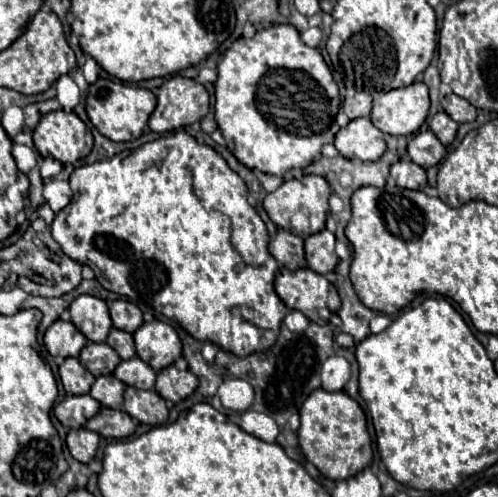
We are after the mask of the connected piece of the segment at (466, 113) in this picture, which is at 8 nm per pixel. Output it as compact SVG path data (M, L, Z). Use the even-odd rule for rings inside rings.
M448 93L446 97L442 97L442 109L456 121L456 123L466 123L466 121L474 121L476 119L476 107L472 107L466 99Z

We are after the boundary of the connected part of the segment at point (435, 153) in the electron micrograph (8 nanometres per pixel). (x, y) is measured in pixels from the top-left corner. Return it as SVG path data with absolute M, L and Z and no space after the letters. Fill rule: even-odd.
M418 131L410 141L408 141L408 155L410 159L428 169L432 165L438 165L444 157L446 149L444 145L438 141L438 137L432 133L432 131Z

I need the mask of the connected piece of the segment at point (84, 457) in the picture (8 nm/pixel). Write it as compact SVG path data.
M84 427L82 429L70 429L66 435L68 451L80 463L88 463L94 459L96 449L98 449L98 441L100 441L100 435L96 435L94 431L88 431Z

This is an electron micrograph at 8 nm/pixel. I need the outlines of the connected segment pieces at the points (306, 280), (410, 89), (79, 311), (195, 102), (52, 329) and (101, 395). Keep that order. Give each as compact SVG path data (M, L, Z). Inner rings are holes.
M280 269L274 281L278 297L288 309L304 313L314 323L324 323L318 315L318 309L327 308L337 311L341 306L335 286L326 281L324 275L314 273L312 269Z
M420 81L392 89L374 99L372 123L388 135L412 135L426 121L430 107L428 87Z
M80 295L70 305L72 323L90 339L96 343L102 343L108 337L108 331L112 329L112 321L108 315L108 307L102 299L92 295Z
M176 75L158 89L158 105L148 125L156 133L176 131L200 121L208 113L208 107L210 99L204 85Z
M54 321L44 333L44 347L52 357L78 357L88 339L68 321Z
M102 375L94 381L94 385L90 389L90 395L104 407L120 409L124 389L126 389L126 385L122 381L118 381L114 375Z

